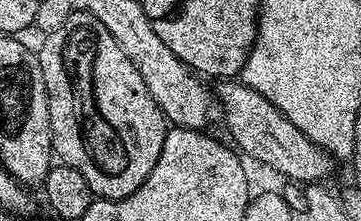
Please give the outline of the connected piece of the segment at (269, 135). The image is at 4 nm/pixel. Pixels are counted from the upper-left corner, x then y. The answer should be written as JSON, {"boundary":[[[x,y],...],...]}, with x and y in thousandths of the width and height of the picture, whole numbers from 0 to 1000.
{"boundary":[[[626,357],[598,403],[609,462],[609,529],[626,543],[626,584],[637,597],[634,633],[654,661],[657,688],[687,701],[723,733],[765,756],[781,792],[814,828],[892,828],[903,796],[931,760],[914,697],[900,692],[864,629],[853,629],[798,520],[787,520],[720,412],[670,380],[659,357]]]}

